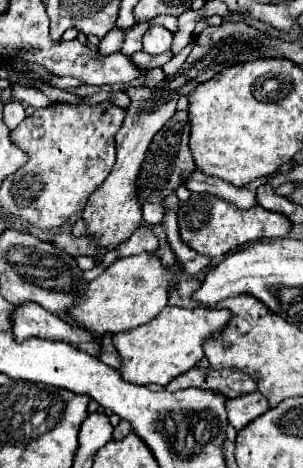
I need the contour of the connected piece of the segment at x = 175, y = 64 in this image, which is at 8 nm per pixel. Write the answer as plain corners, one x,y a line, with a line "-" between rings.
189,45
181,51
181,53
177,53
169,63
165,63
161,69
163,69
163,73
165,73
165,77
169,77
169,75
173,75
173,73
177,73
177,69
183,65
183,61
187,59
187,55
189,55

